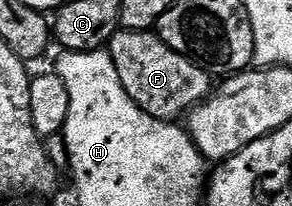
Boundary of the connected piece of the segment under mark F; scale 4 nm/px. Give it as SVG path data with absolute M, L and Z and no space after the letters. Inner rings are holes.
M118 30L110 38L107 51L115 62L115 70L119 70L119 82L123 82L123 90L127 90L129 97L156 120L180 121L211 91L210 73L183 54L171 50L171 46L164 44L160 36L152 31Z

